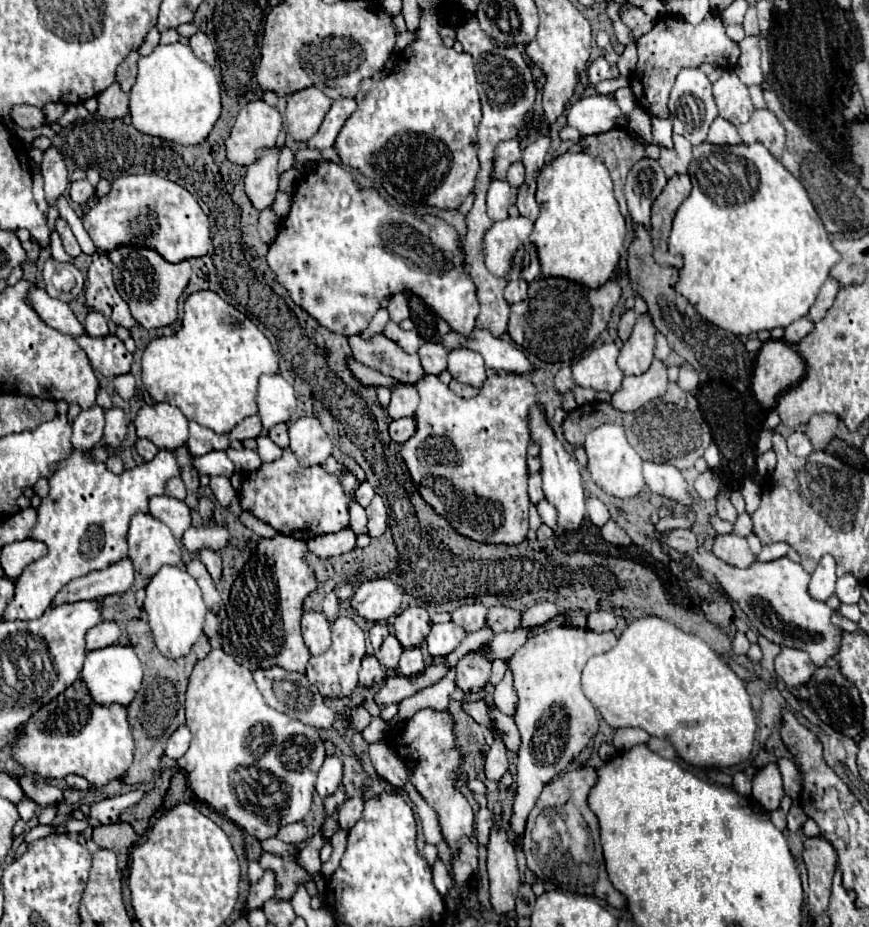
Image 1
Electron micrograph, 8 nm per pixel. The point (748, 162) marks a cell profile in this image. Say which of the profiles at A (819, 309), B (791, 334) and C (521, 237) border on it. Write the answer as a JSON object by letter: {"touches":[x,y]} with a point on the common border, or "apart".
{"A":{"touches":[817,296]},"B":{"touches":[794,321]},"C":"apart"}

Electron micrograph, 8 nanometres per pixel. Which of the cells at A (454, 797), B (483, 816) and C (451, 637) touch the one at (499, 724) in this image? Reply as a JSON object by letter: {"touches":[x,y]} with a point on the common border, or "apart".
{"A":"apart","B":"apart","C":"apart"}

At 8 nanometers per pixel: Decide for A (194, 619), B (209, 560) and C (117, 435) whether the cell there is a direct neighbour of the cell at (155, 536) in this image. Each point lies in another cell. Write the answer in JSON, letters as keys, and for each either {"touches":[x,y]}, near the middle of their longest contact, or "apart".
{"A":{"touches":[161,567]},"B":"apart","C":"apart"}

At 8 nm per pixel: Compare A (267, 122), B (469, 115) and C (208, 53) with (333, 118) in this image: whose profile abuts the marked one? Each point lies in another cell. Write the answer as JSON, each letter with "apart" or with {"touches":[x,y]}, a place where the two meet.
{"A":"apart","B":{"touches":[345,121]},"C":"apart"}

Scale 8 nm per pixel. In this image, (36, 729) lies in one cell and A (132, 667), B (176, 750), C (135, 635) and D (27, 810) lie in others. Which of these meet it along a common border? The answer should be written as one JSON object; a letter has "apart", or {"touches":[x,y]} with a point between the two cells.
{"A":{"touches":[96,701]},"B":"apart","C":{"touches":[133,742]},"D":"apart"}

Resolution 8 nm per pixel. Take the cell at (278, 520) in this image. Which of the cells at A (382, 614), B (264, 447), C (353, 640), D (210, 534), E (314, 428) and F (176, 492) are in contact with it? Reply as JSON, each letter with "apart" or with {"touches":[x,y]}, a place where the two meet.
{"A":"apart","B":{"touches":[276,459]},"C":"apart","D":"apart","E":{"touches":[299,460]},"F":"apart"}

